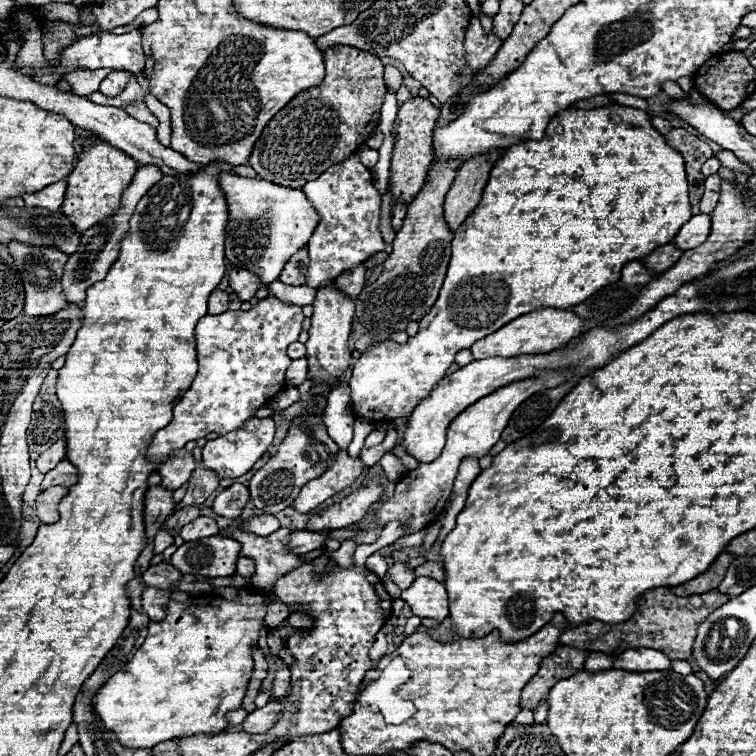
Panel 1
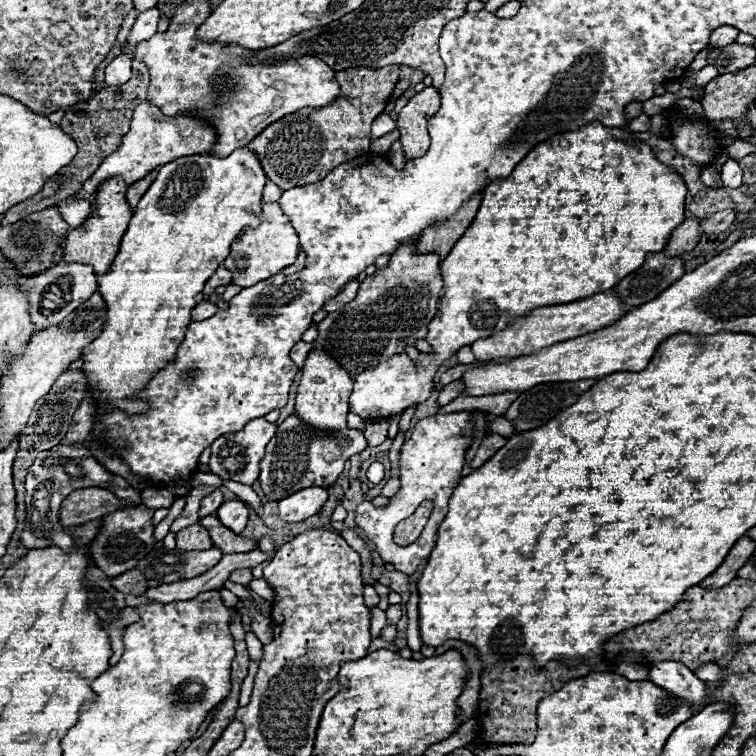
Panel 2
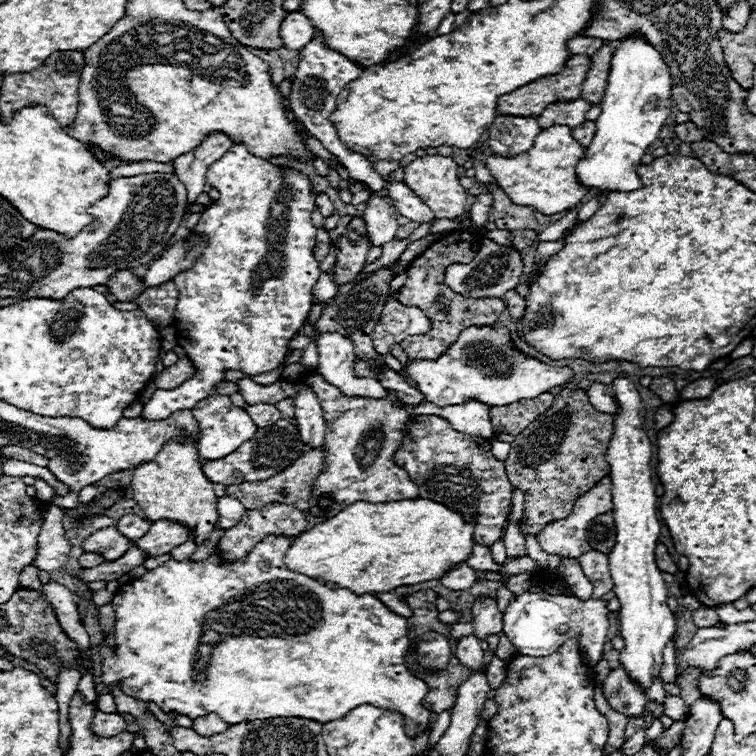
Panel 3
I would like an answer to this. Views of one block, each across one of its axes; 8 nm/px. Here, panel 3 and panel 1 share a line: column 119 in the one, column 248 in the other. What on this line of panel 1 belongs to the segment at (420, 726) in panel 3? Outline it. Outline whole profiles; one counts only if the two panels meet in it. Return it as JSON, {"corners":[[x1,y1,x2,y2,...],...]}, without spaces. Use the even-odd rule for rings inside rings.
{"corners":[[242,588,238,602,228,602,212,594,190,596,186,602,170,600,166,618,148,624,146,642,136,650,134,658,94,694,92,708,98,720,116,736,124,748,152,748,176,736,194,736,202,732,218,734,226,730,226,712,238,710,254,672,252,646,258,642,258,632,264,624,268,592]]}

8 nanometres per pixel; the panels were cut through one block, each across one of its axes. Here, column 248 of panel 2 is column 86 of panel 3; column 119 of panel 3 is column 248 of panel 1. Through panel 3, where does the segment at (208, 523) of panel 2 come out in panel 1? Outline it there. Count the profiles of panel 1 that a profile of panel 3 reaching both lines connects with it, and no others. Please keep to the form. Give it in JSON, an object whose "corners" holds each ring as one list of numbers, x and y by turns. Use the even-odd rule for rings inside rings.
{"corners":[[280,528,278,532,270,536,256,536,246,530,232,532,230,538,242,544,240,556,256,560,258,576,254,576,252,584,272,584,274,586,274,580,278,576,284,576,286,572,290,572,290,568,296,568,298,564,302,564,298,554,286,552,286,534,290,532,292,530,286,530,286,528]]}

